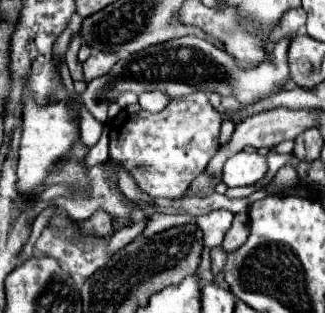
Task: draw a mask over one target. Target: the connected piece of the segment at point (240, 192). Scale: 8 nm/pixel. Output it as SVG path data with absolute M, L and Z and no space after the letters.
M268 183L261 185L260 187L255 186L247 186L247 187L235 187L235 188L228 188L225 192L225 195L229 198L241 198L247 197L255 191L261 190L265 187Z

